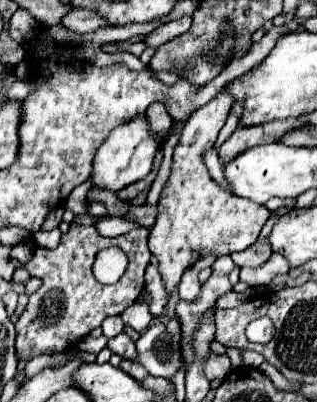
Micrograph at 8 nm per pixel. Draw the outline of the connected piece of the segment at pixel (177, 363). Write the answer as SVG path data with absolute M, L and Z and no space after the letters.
M177 317L155 321L137 339L137 361L153 375L173 379L173 375L185 367L181 355L181 323Z

